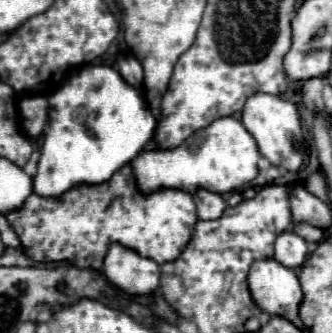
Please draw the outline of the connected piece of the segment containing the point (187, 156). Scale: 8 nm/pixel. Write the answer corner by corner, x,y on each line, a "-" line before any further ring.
225,116
213,120
207,128
193,132
177,148
143,150
131,162
131,168
135,174
137,190
143,196
163,188
185,190
189,194
193,194
195,188
205,188
217,194
225,194
243,190
257,176
257,163
271,162
259,154
257,142
245,130
245,126
235,116

